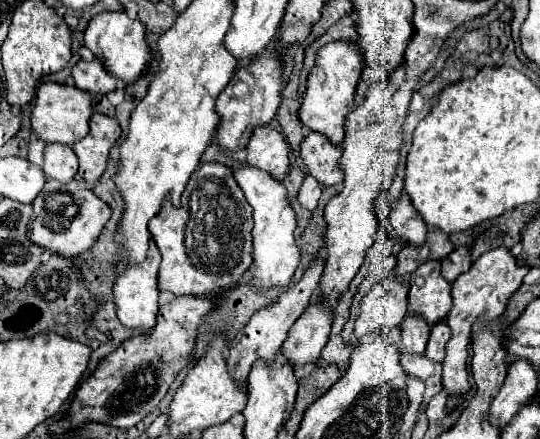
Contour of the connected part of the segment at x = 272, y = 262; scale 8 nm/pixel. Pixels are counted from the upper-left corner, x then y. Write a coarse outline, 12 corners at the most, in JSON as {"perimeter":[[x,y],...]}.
{"perimeter":[[241,164],[235,182],[253,208],[253,276],[265,292],[299,264],[285,186]]}

